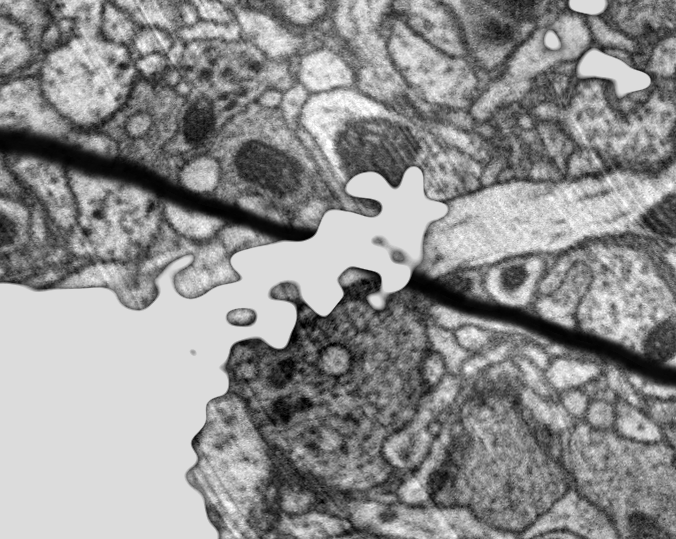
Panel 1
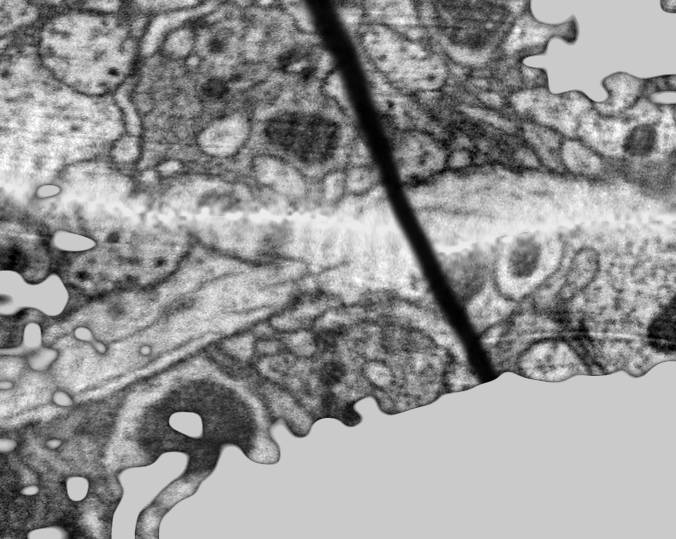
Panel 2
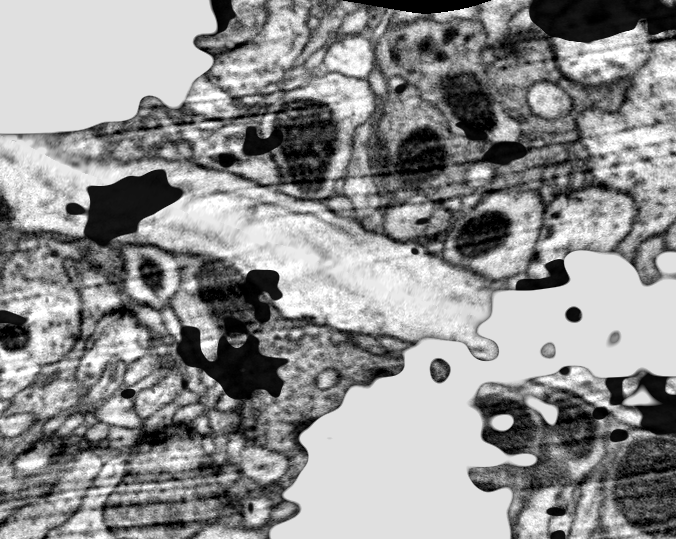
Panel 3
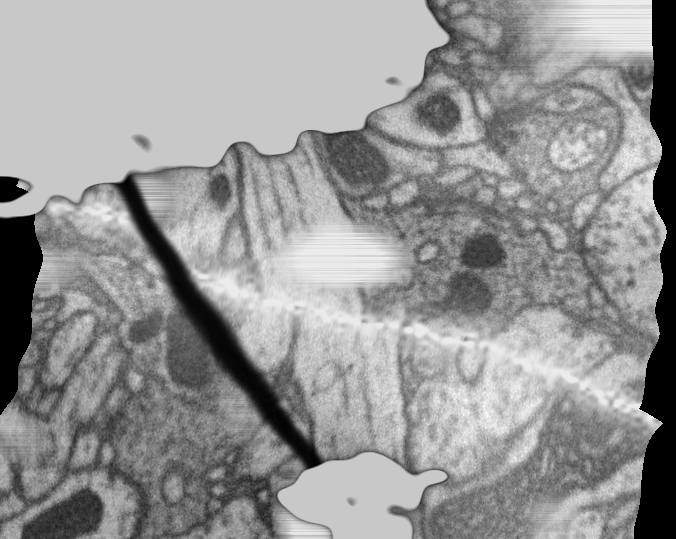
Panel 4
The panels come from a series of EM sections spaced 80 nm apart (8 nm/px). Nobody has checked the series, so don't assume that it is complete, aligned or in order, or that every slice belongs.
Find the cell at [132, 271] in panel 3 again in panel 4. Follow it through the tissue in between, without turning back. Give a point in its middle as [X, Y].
[426, 110]

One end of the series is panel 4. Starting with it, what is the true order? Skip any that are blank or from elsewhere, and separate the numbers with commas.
4, 3, 1, 2

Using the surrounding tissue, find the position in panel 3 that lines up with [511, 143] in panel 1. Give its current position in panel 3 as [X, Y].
[170, 125]

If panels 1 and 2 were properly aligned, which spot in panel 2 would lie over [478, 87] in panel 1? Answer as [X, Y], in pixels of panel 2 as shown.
[457, 73]

